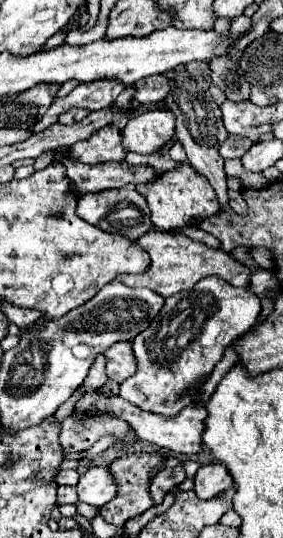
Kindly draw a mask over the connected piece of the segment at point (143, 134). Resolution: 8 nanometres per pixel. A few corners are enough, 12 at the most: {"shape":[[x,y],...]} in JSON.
{"shape":[[145,111],[123,127],[125,151],[149,155],[175,135],[175,117]]}

